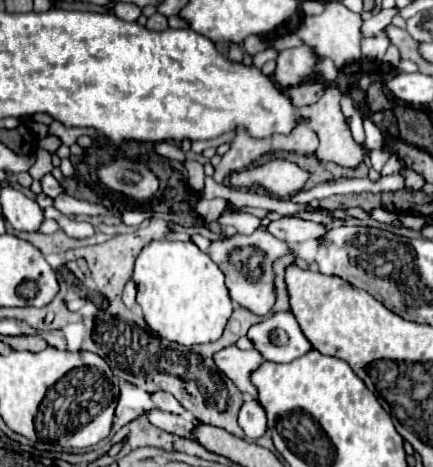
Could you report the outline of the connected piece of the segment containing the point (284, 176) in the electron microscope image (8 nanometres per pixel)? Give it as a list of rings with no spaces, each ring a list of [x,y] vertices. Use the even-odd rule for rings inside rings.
[[[274,159],[262,167],[246,169],[240,173],[232,173],[230,185],[242,189],[242,187],[262,187],[264,191],[278,195],[280,199],[288,199],[296,191],[304,187],[308,179],[308,173],[300,169],[298,165],[286,161],[286,159]]]

